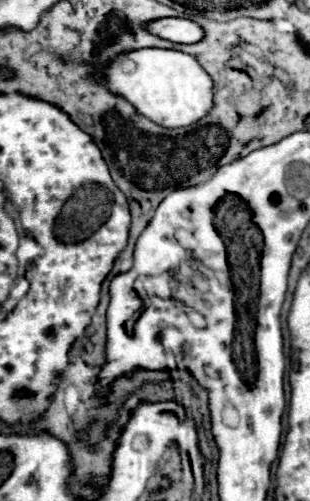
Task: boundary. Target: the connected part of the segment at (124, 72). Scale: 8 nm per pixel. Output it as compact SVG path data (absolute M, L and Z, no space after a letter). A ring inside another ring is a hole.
M141 48L127 52L117 56L103 74L113 94L123 96L137 108L139 114L165 128L191 126L213 108L213 78L193 56L179 50Z

